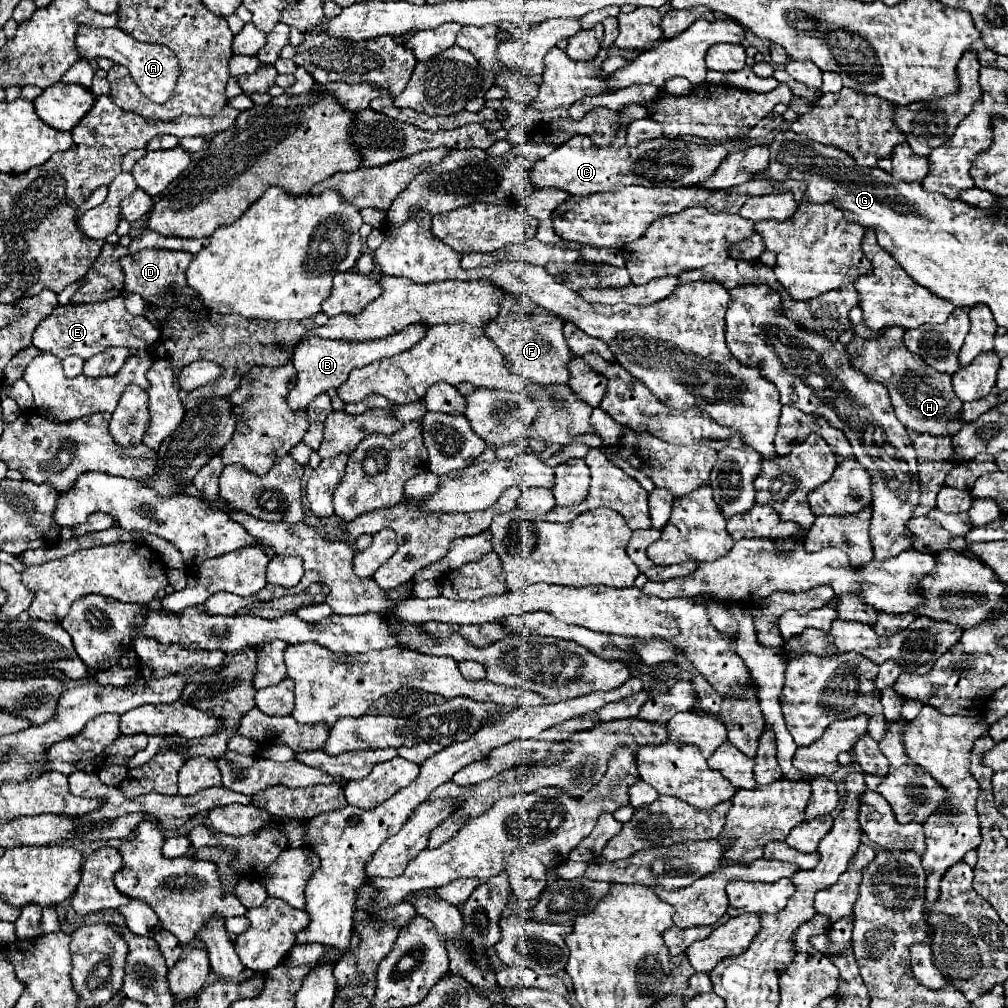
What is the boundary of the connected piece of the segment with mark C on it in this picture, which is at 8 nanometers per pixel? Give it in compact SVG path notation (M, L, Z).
M574 135L562 147L556 147L548 157L534 163L530 171L530 181L536 187L558 187L568 191L570 195L590 195L598 191L620 191L630 185L646 185L646 187L688 187L706 181L726 157L726 147L716 145L694 145L694 149L678 141L678 139L662 139L662 153L658 157L648 159L632 157L632 147L596 147L588 135Z

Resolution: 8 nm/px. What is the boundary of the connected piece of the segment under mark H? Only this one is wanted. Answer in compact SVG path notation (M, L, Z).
M888 327L884 335L878 339L860 339L856 337L846 349L850 353L850 361L856 369L868 375L868 379L886 385L896 417L916 433L928 433L934 437L956 435L964 423L958 423L958 411L962 411L962 401L952 391L952 381L948 373L938 373L928 367L918 355L908 351L902 343L904 329L902 327Z

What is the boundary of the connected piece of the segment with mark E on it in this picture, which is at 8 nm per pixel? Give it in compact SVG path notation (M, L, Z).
M118 295L104 303L92 305L62 305L50 317L46 317L40 327L34 331L34 347L40 351L54 353L58 359L68 355L82 355L88 359L106 347L132 347L132 349L148 349L158 341L160 329L154 327L146 317L130 315L124 307L124 297Z

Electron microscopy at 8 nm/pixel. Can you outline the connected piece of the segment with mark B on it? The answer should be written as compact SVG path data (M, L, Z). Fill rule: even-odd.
M410 325L404 331L378 339L378 341L368 341L368 343L342 343L342 341L330 341L330 339L320 339L320 337L310 337L306 343L300 343L294 349L294 367L298 371L298 381L294 385L294 389L288 393L286 401L290 403L292 411L306 411L308 403L318 395L318 393L326 393L332 387L338 387L346 381L348 373L356 367L364 367L370 365L372 361L384 359L384 357L392 357L398 355L400 351L410 349L416 341L420 341L426 333L424 325Z

